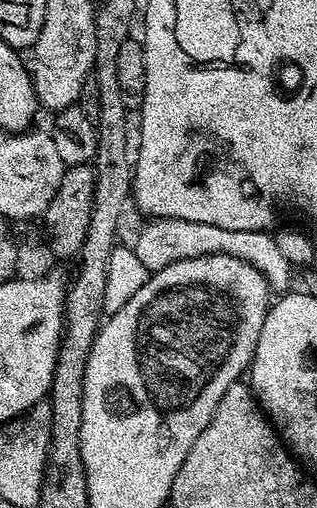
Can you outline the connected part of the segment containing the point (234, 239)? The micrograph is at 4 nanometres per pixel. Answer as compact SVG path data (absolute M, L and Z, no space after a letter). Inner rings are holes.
M151 219L138 232L132 242L132 249L140 262L153 274L172 262L184 258L200 258L212 254L228 254L248 262L266 279L267 285L275 293L282 294L291 287L290 271L292 265L283 251L277 246L275 237L269 231L256 230L223 230L220 226L208 226L208 222L184 222L183 220ZM290 284L290 285L289 285Z

